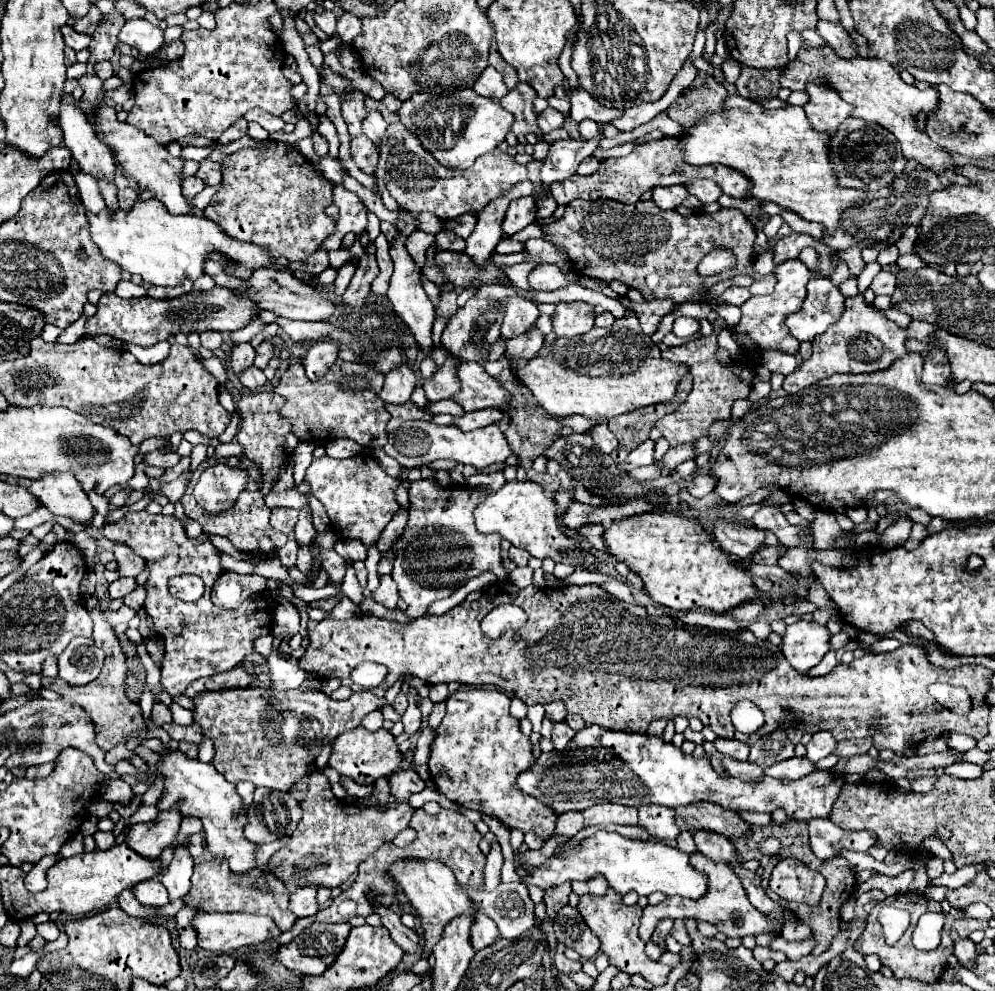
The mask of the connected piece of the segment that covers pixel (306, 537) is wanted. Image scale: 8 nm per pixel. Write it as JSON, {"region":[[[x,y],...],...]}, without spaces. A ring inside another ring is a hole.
{"region":[[[305,508],[305,510],[299,512],[299,522],[295,524],[293,532],[295,532],[295,540],[299,544],[309,544],[315,538],[317,530],[311,524],[311,512],[309,512],[309,508]]]}

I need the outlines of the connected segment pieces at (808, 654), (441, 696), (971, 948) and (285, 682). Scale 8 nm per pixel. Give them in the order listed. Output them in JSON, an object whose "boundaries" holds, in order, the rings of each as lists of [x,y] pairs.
{"boundaries":[[[[799,620],[787,626],[787,632],[781,642],[781,652],[785,660],[799,672],[807,674],[813,666],[821,662],[825,652],[829,650],[829,632],[825,626],[817,622]]],[[[437,684],[430,689],[430,699],[433,703],[445,701],[449,696],[447,684]]],[[[951,934],[951,940],[955,942],[955,956],[959,958],[959,964],[963,968],[973,970],[977,966],[977,956],[979,956],[977,944],[973,944],[969,938],[959,938],[957,934]]],[[[274,638],[272,644],[273,652],[271,652],[271,656],[267,658],[273,688],[279,688],[279,690],[299,688],[306,679],[307,674],[303,668],[299,668],[298,664],[287,662],[287,660],[281,660],[281,658],[279,658],[281,652],[280,645],[281,640]]]]}

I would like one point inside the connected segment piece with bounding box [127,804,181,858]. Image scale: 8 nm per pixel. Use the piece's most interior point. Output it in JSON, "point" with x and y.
{"point":[148,838]}

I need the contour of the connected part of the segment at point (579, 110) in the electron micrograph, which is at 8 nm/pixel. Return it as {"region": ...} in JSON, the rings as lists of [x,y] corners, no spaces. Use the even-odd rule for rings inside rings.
{"region":[[[573,90],[573,94],[571,94],[571,120],[575,120],[575,122],[581,122],[583,118],[589,118],[589,120],[607,124],[615,118],[621,118],[623,112],[625,110],[603,106],[591,94],[587,94],[585,90]]]}

